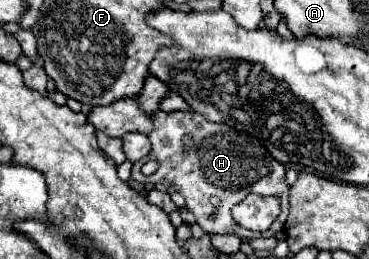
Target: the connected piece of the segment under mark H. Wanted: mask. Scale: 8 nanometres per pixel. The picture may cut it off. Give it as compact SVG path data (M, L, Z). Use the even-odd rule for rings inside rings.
M158 111L154 113L154 125L156 129L148 135L152 141L152 151L146 157L160 161L160 167L154 175L144 177L140 173L140 167L144 165L144 159L136 161L132 167L132 179L140 183L156 183L156 181L168 181L170 185L178 187L178 193L186 197L186 207L194 213L196 223L208 231L208 233L224 233L224 235L240 235L242 239L260 239L260 237L274 237L276 231L280 231L286 223L290 203L290 187L286 183L286 169L282 163L278 163L266 147L262 147L260 141L252 139L246 141L240 133L234 133L232 127L220 125L220 123L210 123L202 115L194 111L176 111L176 113L166 113ZM190 133L194 137L194 145L188 151L188 155L182 151L182 137ZM250 193L260 193L260 195L278 195L282 213L276 219L276 223L266 231L266 233L256 233L238 227L238 223L232 219L232 207L238 205L246 195ZM210 197L218 197L222 205L214 209L210 205Z

